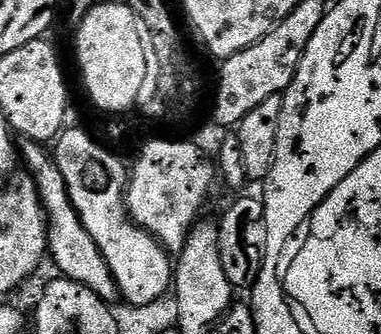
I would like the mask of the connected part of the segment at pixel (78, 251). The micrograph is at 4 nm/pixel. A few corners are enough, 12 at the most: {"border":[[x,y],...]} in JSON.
{"border":[[19,146],[41,197],[60,277],[104,302],[119,295],[99,244],[71,204],[56,157]]}

